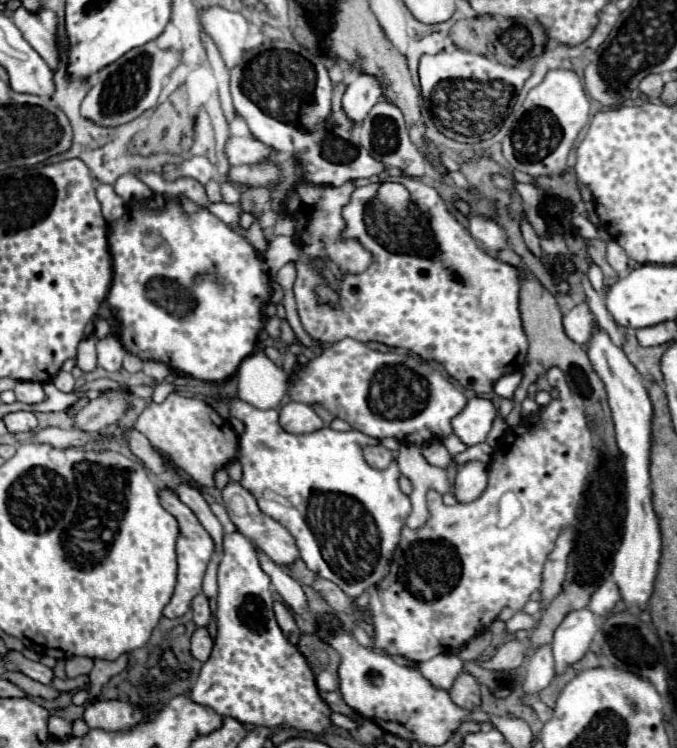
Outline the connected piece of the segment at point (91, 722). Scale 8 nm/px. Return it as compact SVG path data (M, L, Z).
M95 700L85 708L83 720L87 722L89 728L101 728L101 730L111 730L119 732L125 730L133 724L137 724L143 718L139 708L133 708L121 700Z

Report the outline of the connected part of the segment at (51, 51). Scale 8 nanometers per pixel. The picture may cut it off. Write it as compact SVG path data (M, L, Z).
M17 8L13 12L13 22L23 32L23 38L41 54L51 70L59 68L59 42L57 42L57 16L51 10L41 10L37 14Z

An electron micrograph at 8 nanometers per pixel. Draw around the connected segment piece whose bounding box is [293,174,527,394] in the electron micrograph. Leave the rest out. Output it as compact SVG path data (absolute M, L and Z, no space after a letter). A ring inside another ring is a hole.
M405 174L389 180L401 182L409 190L411 214L381 214L373 204L373 190L377 190L377 186L367 184L357 188L341 212L345 220L345 230L341 236L361 242L361 246L371 252L373 262L361 274L343 274L343 280L339 280L335 288L339 300L325 304L321 304L317 298L317 288L327 284L325 278L311 262L297 262L297 280L293 292L301 324L315 342L323 344L339 342L341 338L349 336L365 344L379 342L391 348L413 350L423 360L443 364L449 376L455 378L463 388L475 390L477 394L489 392L501 376L519 372L525 364L527 338L519 316L519 274L513 266L485 254L477 242L473 242L471 234L457 222L457 218L449 214L433 188ZM429 196L433 196L433 204L429 202Z

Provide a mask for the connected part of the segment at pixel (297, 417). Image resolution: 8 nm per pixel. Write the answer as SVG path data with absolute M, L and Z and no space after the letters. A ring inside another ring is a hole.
M289 402L279 410L279 424L285 432L291 434L317 432L325 426L319 414L309 404L301 404L301 402Z

